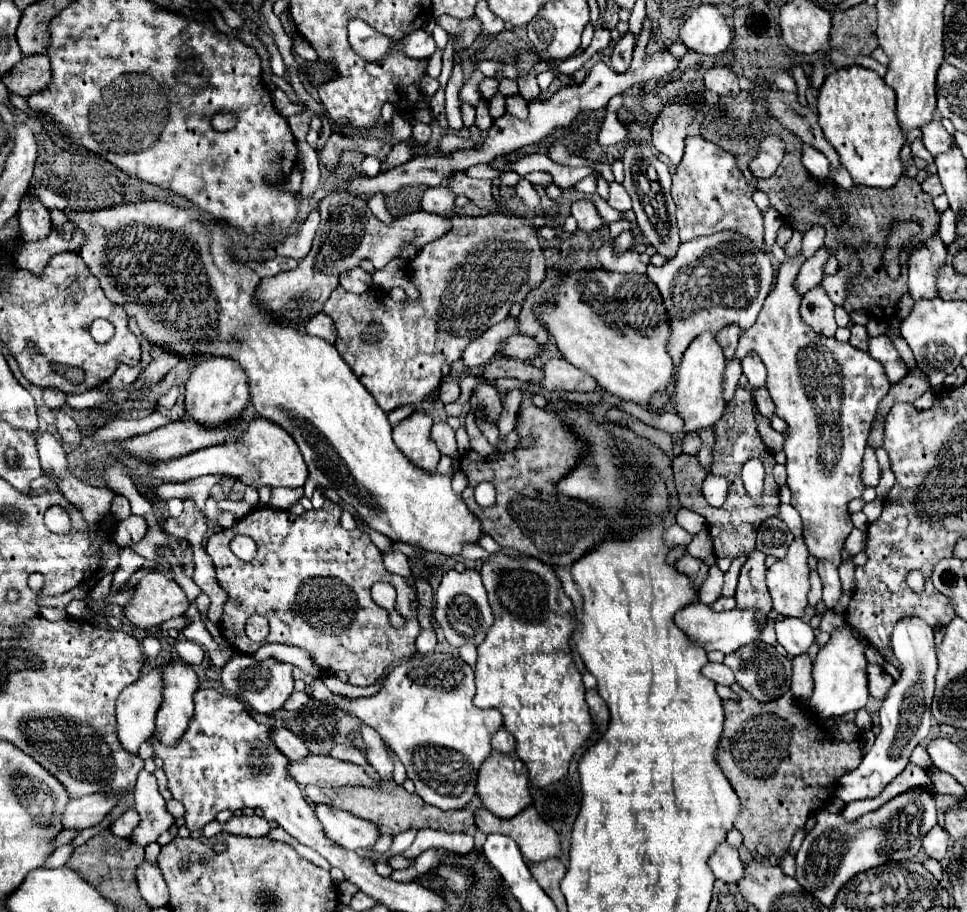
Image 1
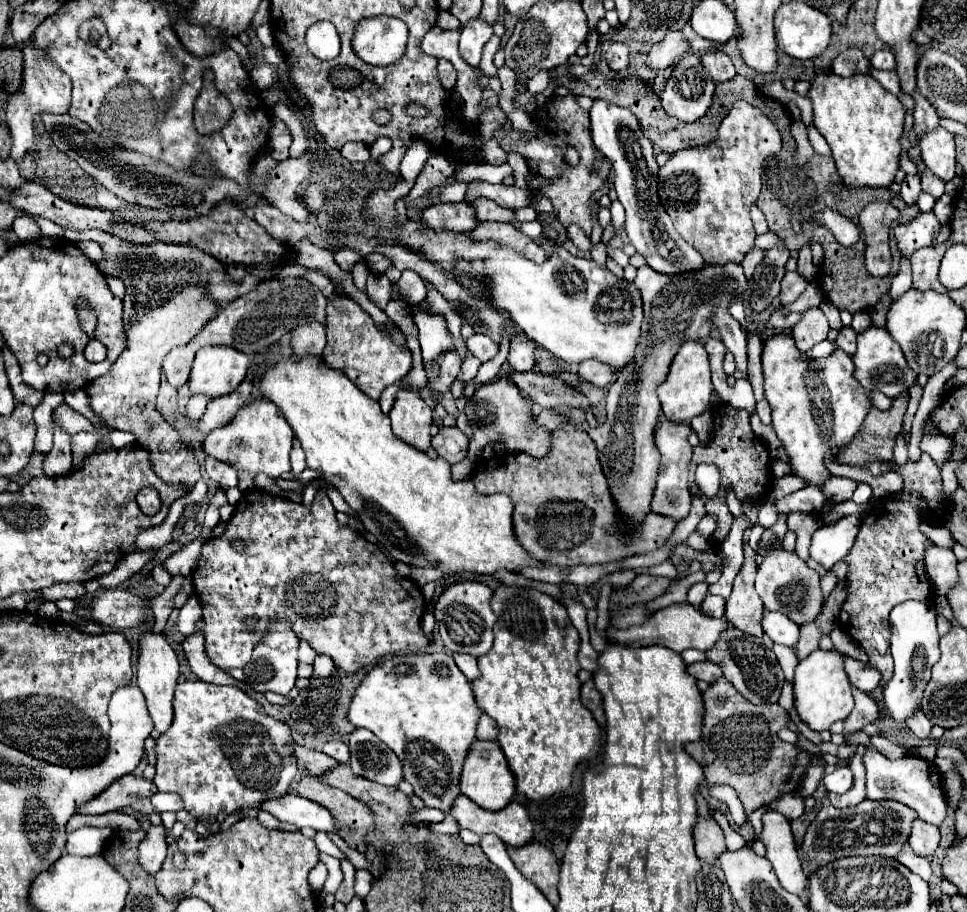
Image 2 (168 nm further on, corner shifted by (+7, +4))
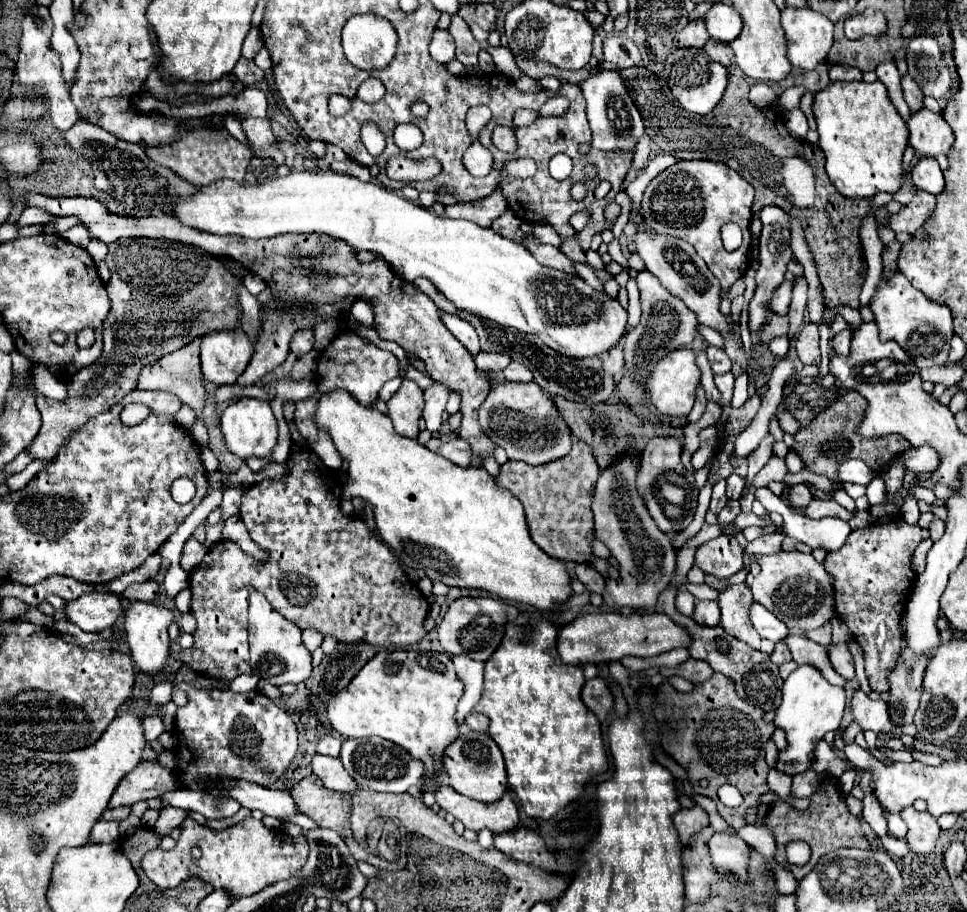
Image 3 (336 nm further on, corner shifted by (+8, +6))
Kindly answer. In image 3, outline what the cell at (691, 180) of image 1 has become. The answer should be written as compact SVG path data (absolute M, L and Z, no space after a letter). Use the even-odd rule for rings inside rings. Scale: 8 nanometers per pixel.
M677 160L649 182L641 206L651 230L679 236L695 246L697 254L707 262L709 270L721 280L725 294L729 286L745 274L749 264L749 222L753 196L755 188L723 162ZM727 222L735 222L743 230L743 244L735 252L727 252L721 244L721 226Z

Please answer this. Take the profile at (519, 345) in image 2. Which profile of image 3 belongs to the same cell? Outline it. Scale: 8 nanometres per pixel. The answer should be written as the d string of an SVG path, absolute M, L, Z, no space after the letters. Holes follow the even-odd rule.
M511 360L509 366L503 370L503 374L509 382L531 382L533 380L531 370L525 364L517 362L517 360Z

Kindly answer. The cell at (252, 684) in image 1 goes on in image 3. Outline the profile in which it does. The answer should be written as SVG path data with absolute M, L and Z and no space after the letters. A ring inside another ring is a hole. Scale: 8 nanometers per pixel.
M251 592L249 598L249 648L251 648L251 674L269 680L275 686L293 682L299 684L311 676L311 654L301 642L301 630L283 618L261 594Z

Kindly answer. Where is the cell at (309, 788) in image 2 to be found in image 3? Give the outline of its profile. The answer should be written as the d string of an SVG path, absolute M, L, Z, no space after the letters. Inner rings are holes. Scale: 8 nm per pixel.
M305 776L291 788L291 796L299 810L313 818L321 828L335 830L345 842L353 840L351 834L351 796L327 790L319 778Z

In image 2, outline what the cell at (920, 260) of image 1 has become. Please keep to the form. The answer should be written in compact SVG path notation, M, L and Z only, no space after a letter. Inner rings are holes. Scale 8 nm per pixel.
M920 212L908 224L900 224L894 228L894 236L898 240L900 252L910 258L914 250L930 246L932 240L940 232L940 222L932 212Z

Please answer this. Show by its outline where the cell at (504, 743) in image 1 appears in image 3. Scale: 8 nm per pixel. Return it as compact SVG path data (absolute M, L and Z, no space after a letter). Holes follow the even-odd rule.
M471 712L471 714L465 718L465 722L467 722L469 728L475 730L475 732L487 732L487 728L489 728L489 718L483 716L483 714L479 714L479 712Z

